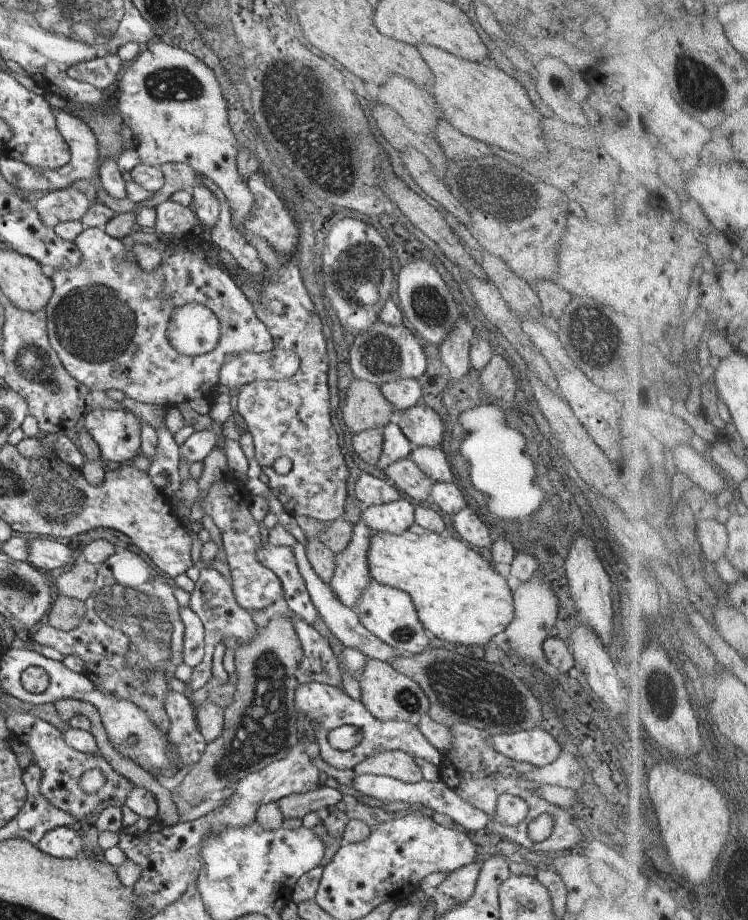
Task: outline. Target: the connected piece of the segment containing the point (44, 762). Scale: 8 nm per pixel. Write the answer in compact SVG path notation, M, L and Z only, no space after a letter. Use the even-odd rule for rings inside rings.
M12 698L7 711L6 727L10 736L18 738L32 752L33 763L38 764L41 770L40 794L53 807L68 812L78 823L78 828L87 827L87 818L92 812L104 810L110 806L122 807L127 801L128 794L133 790L132 782L129 782L122 774L119 774L101 754L89 754L71 748L64 741L64 736L58 728L48 724L36 716L28 713L13 714ZM98 768L106 776L106 782L102 790L88 794L80 788L80 776L86 772Z

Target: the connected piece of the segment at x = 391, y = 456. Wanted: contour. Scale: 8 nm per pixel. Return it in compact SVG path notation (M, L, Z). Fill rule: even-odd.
M390 422L380 431L383 434L384 443L381 458L377 463L378 468L384 469L386 466L398 462L398 460L410 457L413 446L410 440L402 433L398 424Z

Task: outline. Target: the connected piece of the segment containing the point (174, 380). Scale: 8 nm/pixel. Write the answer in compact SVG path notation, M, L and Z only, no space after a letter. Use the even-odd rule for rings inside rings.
M104 227L88 228L74 242L83 258L74 268L54 270L50 277L53 294L43 315L47 320L47 336L52 349L64 369L77 382L102 391L120 390L129 399L150 406L162 404L167 409L194 398L211 399L219 386L220 368L230 356L248 350L262 353L276 347L268 328L257 318L254 305L220 264L209 264L203 256L180 250L169 256L163 255L162 264L154 272L146 272L137 260L128 260L128 246L108 236ZM190 302L206 306L219 319L221 326L218 345L212 352L201 356L179 354L169 344L168 324L172 320L172 312Z

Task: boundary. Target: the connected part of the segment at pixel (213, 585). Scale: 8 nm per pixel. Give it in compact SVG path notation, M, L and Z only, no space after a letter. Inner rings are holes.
M201 562L200 567L200 577L195 583L195 589L191 594L189 608L200 618L204 626L204 659L192 670L192 676L187 682L190 691L201 689L212 681L211 665L214 648L220 642L222 643L222 640L234 638L237 643L244 644L244 642L250 642L258 634L258 627L252 620L252 616L238 604L232 586L228 584L226 578L208 563Z

